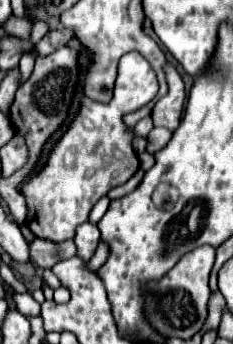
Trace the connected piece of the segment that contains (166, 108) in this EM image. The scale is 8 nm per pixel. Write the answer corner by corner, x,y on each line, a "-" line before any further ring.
171,64
165,68
165,74
169,82
169,94
155,104
151,118
155,126
177,130
181,122
181,114
183,114
183,104
185,104
185,86
183,86
181,76

